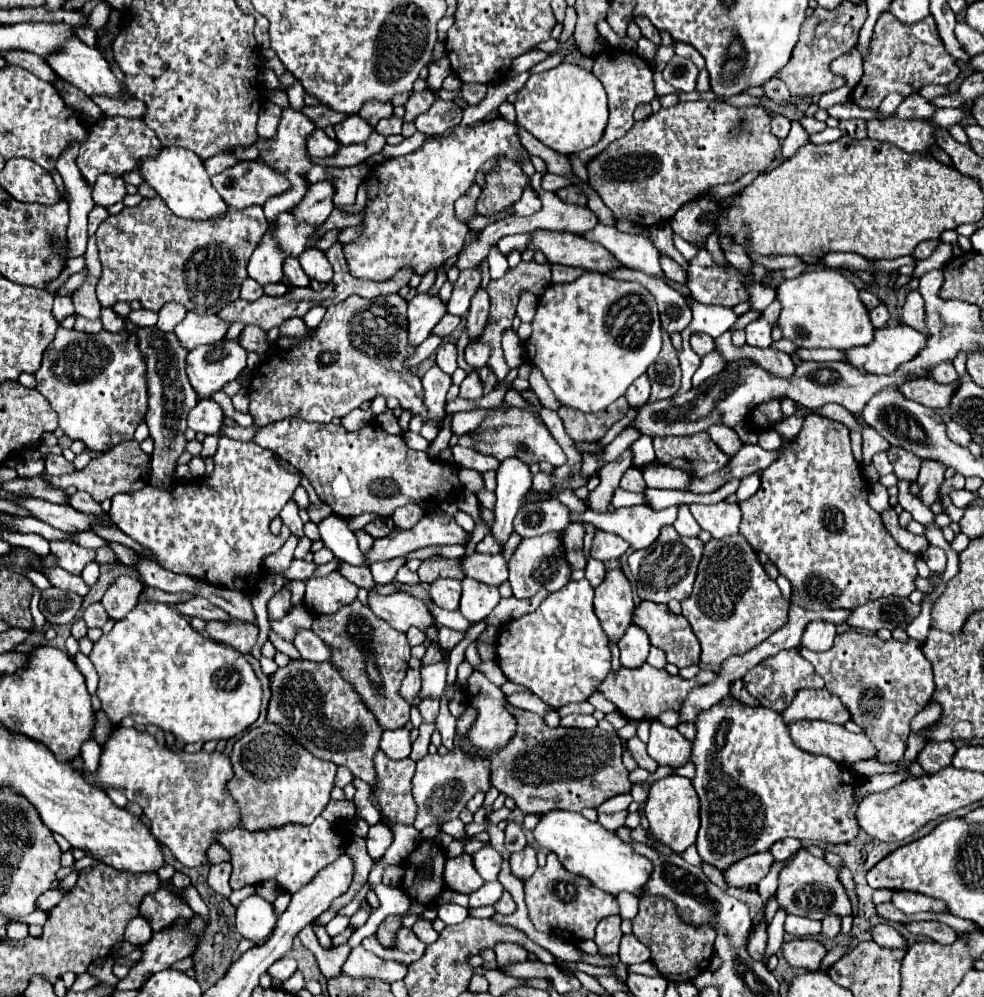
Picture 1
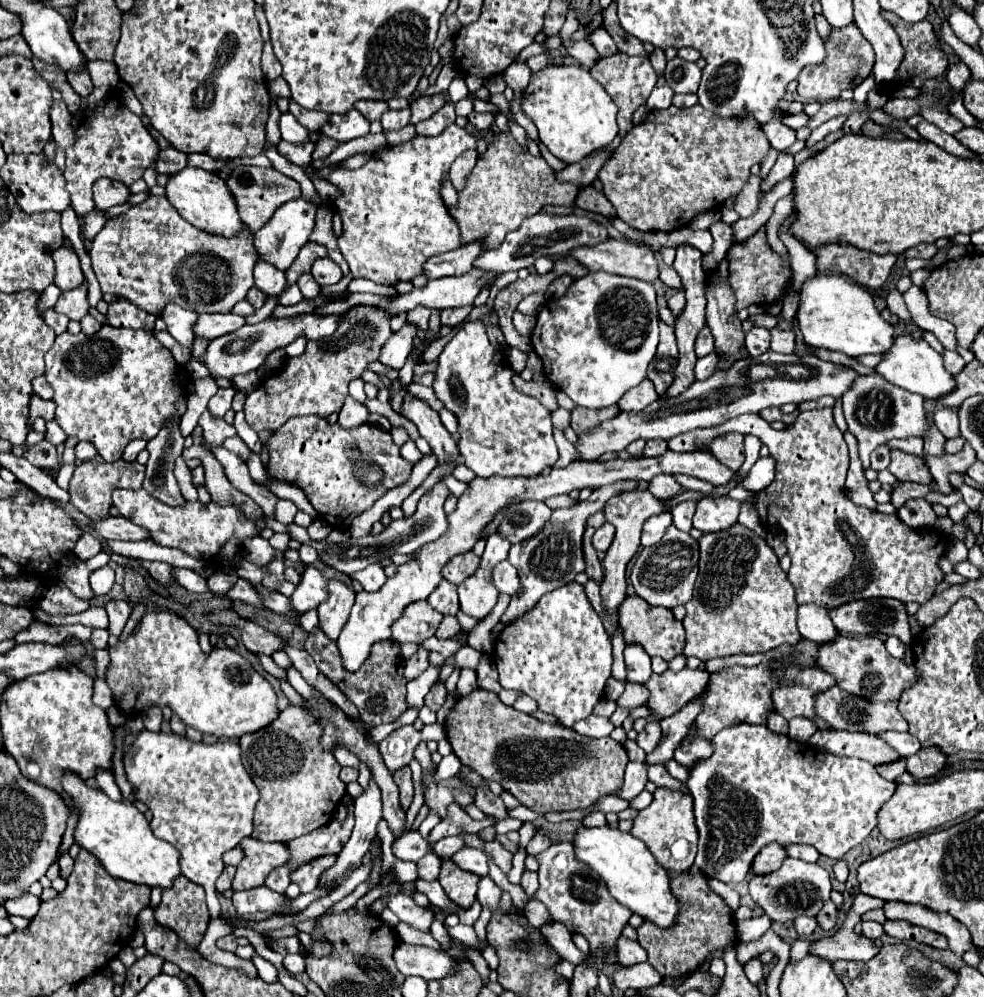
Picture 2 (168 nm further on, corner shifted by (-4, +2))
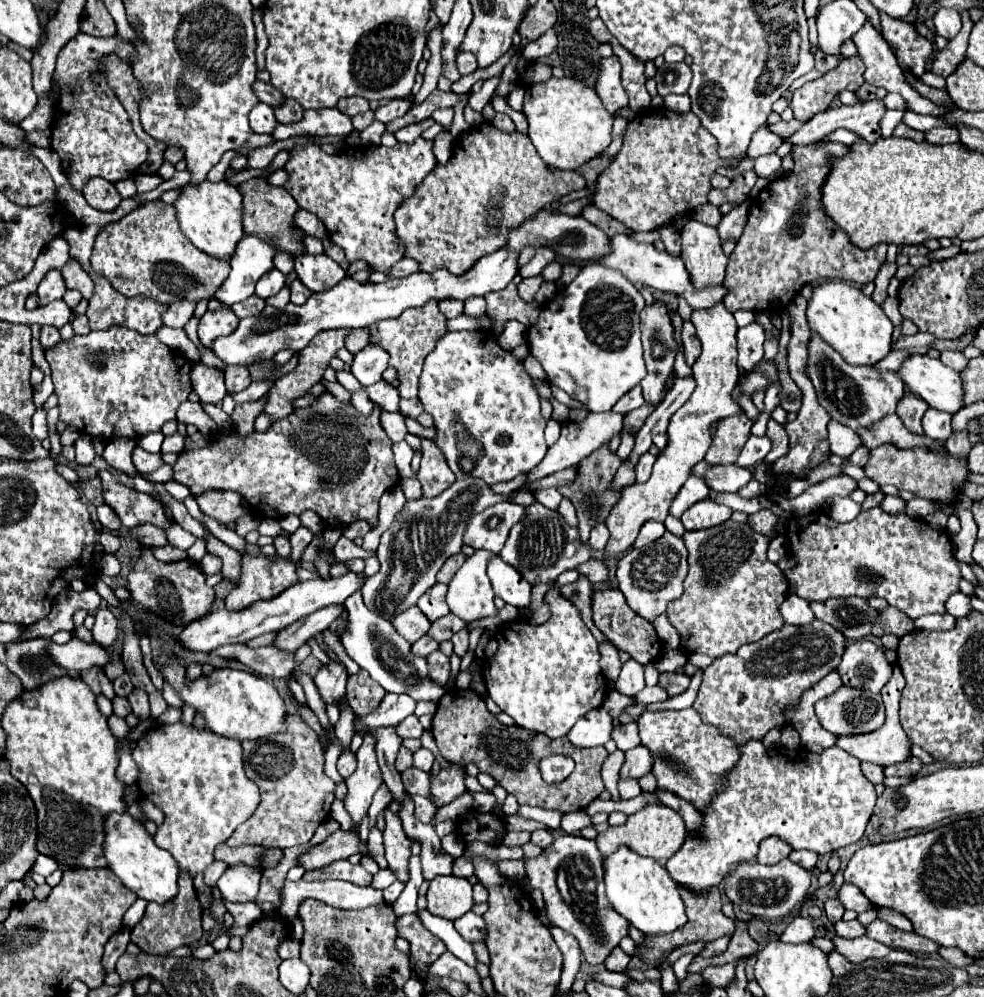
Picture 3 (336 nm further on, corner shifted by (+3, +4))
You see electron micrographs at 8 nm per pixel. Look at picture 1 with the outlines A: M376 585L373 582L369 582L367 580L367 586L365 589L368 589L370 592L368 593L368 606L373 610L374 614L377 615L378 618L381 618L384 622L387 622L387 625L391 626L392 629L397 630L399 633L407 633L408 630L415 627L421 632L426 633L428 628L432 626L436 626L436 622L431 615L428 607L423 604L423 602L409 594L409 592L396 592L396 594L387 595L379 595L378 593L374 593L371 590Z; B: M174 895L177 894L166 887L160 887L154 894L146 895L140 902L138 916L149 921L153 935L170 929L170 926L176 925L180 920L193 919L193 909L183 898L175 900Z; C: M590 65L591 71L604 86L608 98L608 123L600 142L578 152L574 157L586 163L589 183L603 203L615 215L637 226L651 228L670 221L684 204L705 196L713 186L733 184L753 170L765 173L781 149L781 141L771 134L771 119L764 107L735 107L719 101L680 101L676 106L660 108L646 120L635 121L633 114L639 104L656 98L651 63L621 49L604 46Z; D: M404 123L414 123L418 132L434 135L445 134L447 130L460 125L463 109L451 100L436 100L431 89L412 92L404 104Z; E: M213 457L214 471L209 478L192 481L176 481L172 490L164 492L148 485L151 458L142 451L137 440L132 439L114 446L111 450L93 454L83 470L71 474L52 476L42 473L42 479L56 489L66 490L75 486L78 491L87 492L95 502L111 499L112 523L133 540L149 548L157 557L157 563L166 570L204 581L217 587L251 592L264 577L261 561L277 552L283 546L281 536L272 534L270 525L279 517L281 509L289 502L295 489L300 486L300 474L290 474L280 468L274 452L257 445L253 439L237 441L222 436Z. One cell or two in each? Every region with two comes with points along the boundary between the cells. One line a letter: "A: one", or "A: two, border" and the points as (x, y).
A: one
B: one
C: two, border (636, 121), (623, 135), (585, 162)
D: two, border (435, 99), (424, 111), (414, 122)
E: two, border (148, 485), (143, 485), (134, 491), (119, 492), (111, 499)

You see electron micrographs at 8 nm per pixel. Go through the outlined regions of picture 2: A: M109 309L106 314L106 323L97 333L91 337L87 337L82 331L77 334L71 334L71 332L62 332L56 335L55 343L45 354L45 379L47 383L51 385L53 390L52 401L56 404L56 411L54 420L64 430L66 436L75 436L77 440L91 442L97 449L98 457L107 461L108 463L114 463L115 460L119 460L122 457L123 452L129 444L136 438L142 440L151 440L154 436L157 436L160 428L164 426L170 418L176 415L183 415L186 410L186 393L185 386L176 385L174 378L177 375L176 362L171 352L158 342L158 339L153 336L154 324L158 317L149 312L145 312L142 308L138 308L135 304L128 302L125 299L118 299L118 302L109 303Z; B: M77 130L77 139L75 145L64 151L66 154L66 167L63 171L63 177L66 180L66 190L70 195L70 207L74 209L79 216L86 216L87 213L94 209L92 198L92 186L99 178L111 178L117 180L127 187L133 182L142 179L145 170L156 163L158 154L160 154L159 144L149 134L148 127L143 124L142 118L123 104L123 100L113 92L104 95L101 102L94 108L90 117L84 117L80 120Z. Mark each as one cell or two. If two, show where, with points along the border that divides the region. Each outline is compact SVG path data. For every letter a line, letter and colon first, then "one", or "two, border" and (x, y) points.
A: two, border (107, 324), (145, 328), (152, 331)
B: one

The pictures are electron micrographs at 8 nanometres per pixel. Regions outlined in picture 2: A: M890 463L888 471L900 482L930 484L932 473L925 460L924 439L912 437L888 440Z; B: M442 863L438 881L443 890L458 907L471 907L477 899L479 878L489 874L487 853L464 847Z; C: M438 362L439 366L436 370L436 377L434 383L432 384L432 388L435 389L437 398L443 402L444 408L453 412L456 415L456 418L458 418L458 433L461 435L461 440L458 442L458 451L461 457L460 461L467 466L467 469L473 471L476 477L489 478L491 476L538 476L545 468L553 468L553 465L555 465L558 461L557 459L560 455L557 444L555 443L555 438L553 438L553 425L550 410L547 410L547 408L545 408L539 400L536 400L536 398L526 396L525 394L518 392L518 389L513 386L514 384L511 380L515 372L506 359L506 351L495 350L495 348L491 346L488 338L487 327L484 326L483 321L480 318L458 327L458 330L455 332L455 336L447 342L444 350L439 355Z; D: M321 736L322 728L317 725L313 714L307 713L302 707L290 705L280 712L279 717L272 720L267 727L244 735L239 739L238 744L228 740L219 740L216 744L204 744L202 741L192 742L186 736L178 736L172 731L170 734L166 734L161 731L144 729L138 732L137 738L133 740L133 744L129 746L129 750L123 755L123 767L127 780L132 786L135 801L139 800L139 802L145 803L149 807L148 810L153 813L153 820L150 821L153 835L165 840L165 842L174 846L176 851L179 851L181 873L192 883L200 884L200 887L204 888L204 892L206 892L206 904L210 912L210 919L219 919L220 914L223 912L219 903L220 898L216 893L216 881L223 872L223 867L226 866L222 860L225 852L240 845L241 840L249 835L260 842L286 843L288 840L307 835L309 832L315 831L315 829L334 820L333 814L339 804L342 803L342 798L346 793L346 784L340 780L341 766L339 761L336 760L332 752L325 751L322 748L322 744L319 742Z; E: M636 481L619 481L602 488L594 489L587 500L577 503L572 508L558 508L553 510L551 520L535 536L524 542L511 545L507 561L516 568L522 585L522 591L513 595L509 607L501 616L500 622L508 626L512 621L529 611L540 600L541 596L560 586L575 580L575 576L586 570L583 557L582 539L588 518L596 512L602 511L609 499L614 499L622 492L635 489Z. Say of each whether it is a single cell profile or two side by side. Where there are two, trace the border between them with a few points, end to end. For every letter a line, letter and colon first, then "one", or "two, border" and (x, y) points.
A: two, border (890, 450), (904, 450), (915, 453), (924, 459)
B: two, border (450, 859), (463, 870), (471, 871), (480, 876)
C: one
D: two, border (238, 743), (242, 766), (259, 794), (253, 809), (251, 834)
E: one

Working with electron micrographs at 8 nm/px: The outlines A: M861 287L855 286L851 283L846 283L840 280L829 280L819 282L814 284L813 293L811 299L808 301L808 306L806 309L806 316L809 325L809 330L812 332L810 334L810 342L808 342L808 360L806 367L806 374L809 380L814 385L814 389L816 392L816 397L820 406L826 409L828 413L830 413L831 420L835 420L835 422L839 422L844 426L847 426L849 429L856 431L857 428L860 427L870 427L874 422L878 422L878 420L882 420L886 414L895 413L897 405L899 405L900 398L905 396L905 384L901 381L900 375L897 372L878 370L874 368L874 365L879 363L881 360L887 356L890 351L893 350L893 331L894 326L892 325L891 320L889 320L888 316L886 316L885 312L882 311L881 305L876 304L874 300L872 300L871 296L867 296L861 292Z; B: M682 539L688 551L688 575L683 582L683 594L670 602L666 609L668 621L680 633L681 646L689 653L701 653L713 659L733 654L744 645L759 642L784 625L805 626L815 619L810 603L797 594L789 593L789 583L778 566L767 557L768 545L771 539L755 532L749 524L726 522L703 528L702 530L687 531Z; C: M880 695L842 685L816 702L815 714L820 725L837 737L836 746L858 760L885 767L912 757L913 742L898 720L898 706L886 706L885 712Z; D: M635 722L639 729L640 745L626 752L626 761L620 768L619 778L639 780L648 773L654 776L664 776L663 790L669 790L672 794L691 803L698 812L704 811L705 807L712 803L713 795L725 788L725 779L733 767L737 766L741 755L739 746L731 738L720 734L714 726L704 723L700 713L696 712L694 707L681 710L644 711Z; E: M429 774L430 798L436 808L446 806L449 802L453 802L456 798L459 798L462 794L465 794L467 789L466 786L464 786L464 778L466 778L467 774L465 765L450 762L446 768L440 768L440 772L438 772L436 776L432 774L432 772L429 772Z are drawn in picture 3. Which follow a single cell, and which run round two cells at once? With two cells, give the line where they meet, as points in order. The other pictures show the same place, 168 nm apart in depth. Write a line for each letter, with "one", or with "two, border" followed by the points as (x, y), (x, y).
A: two, border (812, 332), (816, 332), (849, 363), (873, 365)
B: two, border (788, 592), (778, 609), (785, 624)
C: two, border (885, 712), (883, 724), (877, 729), (868, 733), (846, 734), (837, 737)
D: two, border (640, 745), (643, 745), (651, 754), (651, 772)
E: one

